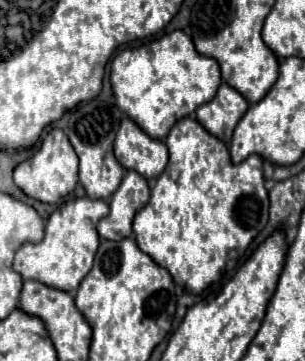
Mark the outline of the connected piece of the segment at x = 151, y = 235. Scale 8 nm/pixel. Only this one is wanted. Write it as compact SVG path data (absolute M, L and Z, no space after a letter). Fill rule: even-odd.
M193 117L181 119L177 125L173 125L165 145L169 149L169 163L155 181L147 207L135 215L133 233L143 253L147 253L159 267L167 269L173 281L187 293L197 295L203 293L211 283L219 281L227 271L237 267L251 241L267 225L269 195L261 171L263 159L259 155L251 155L245 159L245 163L231 163L227 147L217 137L207 133Z

